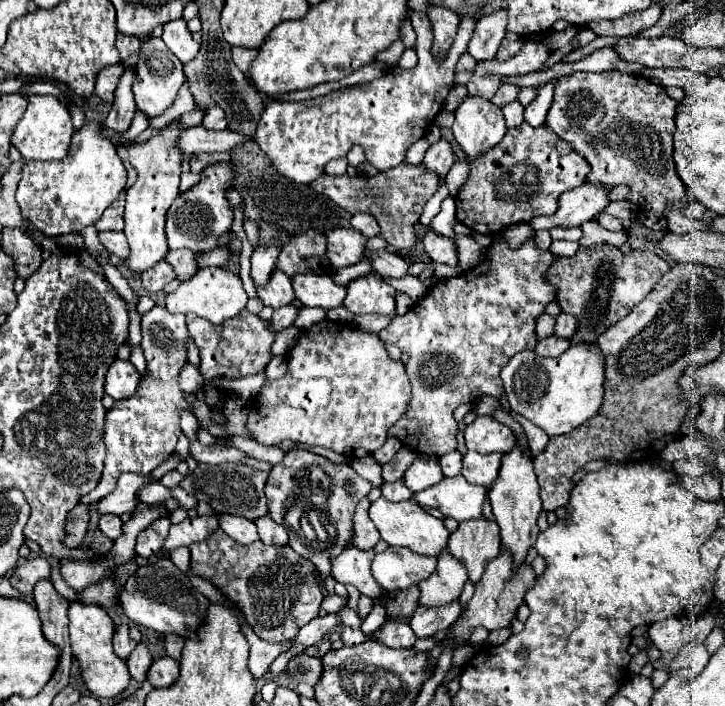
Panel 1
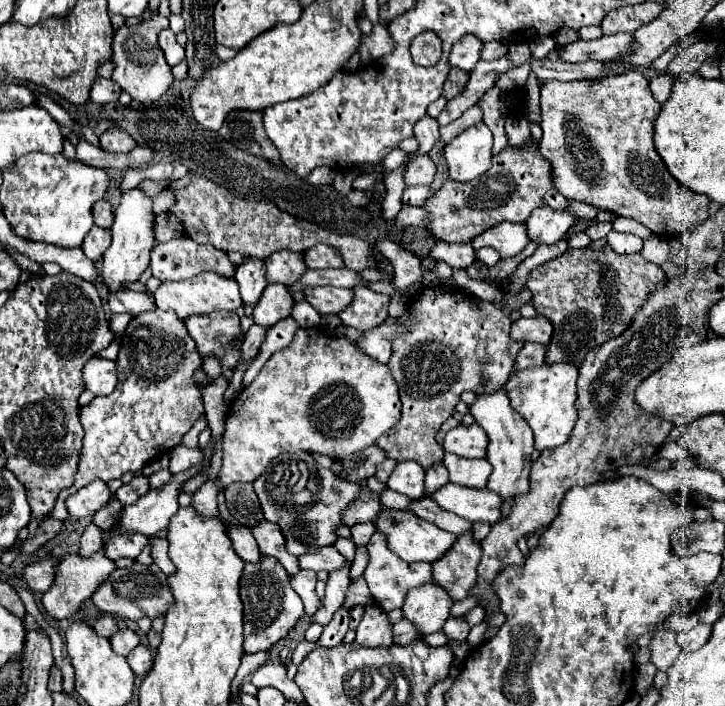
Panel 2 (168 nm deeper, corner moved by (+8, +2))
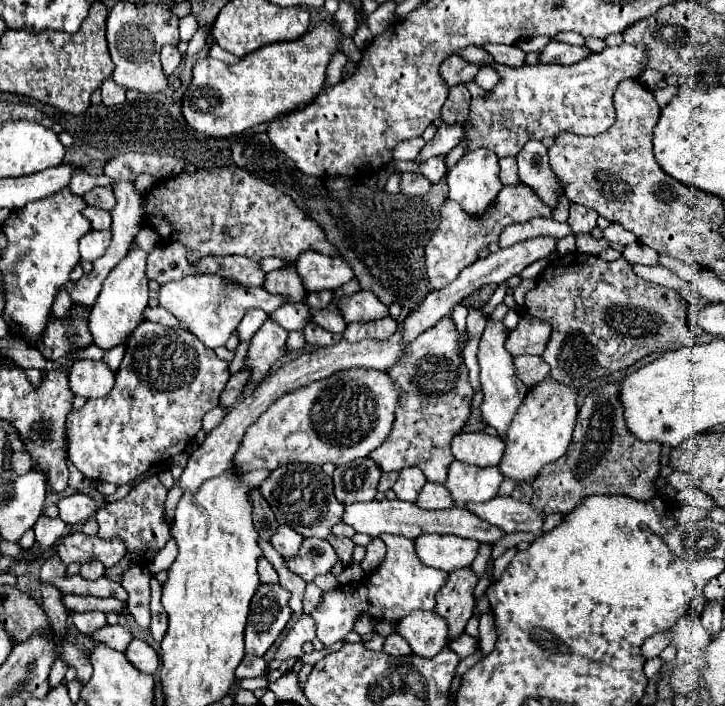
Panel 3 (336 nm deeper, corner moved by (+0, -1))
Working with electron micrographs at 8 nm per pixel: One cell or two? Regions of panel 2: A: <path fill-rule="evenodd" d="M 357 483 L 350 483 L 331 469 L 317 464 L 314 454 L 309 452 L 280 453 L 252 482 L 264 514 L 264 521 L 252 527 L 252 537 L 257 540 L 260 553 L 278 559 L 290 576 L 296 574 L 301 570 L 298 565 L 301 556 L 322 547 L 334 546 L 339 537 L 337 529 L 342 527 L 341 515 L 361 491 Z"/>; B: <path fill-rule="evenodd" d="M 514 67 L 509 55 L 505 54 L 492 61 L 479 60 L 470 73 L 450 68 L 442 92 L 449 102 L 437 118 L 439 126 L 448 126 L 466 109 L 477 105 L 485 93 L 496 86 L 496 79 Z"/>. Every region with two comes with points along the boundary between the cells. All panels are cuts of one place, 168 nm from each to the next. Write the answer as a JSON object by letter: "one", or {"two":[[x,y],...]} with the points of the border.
{"A":{"two":[[264,520],[266,519],[276,524],[284,539],[284,547],[298,558]]},"B":{"two":[[469,73],[462,90],[449,100]]}}

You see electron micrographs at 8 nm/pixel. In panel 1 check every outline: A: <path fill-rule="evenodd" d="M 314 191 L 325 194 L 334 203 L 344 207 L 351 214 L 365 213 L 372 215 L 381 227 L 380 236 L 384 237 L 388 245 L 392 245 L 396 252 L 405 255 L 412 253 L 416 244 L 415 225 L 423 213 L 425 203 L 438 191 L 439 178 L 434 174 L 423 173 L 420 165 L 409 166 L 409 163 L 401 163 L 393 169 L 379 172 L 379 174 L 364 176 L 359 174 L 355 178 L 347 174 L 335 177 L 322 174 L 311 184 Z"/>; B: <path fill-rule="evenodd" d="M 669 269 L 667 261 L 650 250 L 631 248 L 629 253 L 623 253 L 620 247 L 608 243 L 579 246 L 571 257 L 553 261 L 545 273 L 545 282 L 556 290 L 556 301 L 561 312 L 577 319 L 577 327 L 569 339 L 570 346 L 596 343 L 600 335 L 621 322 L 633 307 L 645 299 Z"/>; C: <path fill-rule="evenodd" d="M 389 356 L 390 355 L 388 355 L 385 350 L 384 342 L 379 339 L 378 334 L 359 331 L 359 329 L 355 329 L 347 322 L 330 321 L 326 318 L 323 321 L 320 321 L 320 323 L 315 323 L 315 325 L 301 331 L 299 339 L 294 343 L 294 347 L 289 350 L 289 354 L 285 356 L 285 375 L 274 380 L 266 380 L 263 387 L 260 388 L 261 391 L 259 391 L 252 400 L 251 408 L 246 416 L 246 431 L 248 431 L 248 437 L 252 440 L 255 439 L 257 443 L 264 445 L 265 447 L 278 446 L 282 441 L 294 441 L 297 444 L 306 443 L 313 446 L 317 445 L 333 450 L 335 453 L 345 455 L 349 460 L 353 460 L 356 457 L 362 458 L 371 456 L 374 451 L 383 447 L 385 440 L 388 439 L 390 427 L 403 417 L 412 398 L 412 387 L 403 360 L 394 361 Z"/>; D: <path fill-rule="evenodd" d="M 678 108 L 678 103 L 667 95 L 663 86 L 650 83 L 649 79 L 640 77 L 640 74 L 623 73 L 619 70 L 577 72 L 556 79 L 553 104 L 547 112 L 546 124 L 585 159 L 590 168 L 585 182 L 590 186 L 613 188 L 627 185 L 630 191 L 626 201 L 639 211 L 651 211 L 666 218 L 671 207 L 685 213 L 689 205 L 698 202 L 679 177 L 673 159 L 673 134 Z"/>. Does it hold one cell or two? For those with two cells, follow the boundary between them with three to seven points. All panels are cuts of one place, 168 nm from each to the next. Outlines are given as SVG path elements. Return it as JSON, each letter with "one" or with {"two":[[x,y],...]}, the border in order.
{"A":"one","B":"one","C":"one","D":"one"}

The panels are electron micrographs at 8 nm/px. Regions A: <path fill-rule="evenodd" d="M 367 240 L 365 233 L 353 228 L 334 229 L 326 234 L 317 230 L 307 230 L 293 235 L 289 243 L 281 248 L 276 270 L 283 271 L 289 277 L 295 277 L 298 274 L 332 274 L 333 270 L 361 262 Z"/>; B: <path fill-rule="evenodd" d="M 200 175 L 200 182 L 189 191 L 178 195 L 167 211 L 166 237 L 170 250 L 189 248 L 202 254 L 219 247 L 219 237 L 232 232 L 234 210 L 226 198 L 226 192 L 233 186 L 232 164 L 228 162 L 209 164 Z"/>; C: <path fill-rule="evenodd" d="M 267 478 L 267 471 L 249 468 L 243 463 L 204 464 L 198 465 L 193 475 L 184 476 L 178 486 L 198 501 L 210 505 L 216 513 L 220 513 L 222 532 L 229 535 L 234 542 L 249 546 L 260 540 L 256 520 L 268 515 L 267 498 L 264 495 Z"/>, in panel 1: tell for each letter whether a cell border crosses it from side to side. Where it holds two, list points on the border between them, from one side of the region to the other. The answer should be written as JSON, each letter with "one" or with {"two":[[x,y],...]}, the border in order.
{"A":{"two":[[326,234],[325,256],[333,269]]},"B":"one","C":{"two":[[220,514],[236,514],[254,522]]}}

